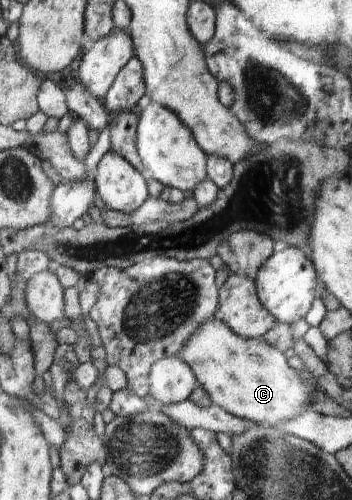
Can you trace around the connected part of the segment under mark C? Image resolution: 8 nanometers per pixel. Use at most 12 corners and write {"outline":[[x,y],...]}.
{"outline":[[210,317],[178,358],[212,404],[274,426],[314,385],[262,338]]}

